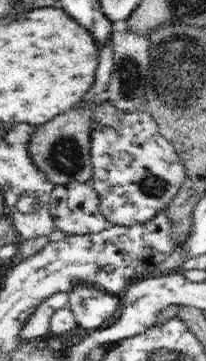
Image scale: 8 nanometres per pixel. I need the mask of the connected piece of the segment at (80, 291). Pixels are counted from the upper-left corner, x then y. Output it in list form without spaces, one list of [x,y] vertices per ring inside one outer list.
[[[90,284],[73,286],[69,294],[69,307],[78,327],[88,332],[99,329],[101,324],[115,312],[121,300]]]

